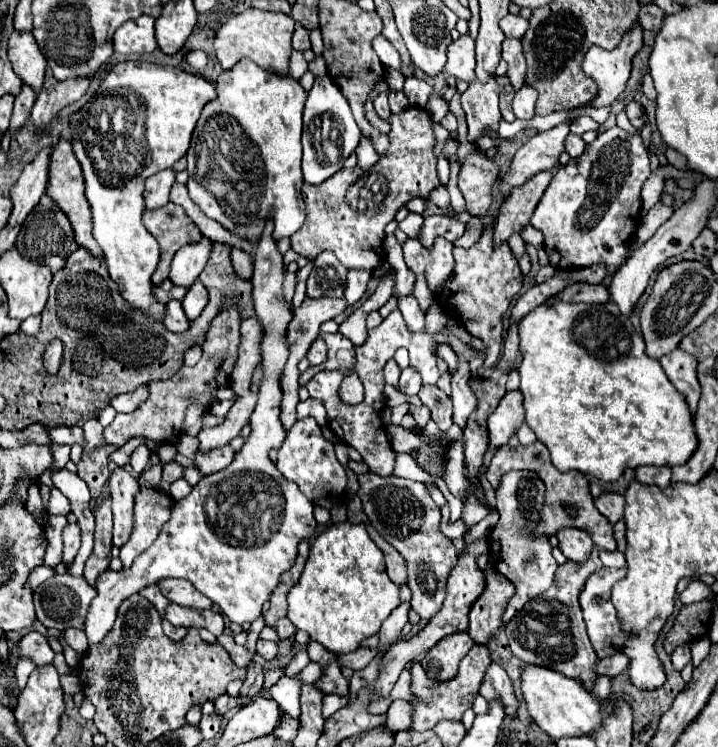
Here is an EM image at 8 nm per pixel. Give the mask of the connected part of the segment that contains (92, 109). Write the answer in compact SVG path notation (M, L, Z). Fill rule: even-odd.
M124 61L116 63L106 79L102 81L98 93L86 103L80 111L70 115L70 133L72 133L72 151L84 171L86 199L92 209L94 221L94 239L98 241L110 277L118 283L120 295L130 301L134 307L142 309L146 315L154 319L164 317L164 305L152 297L152 273L158 265L158 243L152 233L142 225L142 213L146 211L144 203L144 181L168 167L172 167L180 157L186 155L194 125L200 117L202 107L216 97L214 87L200 75L186 73L178 67L156 65L156 63L134 63ZM128 109L128 119L112 119L114 113L122 113Z

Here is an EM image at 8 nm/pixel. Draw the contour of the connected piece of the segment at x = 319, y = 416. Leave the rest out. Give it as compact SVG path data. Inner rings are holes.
M312 397L298 403L298 417L300 417L300 419L304 419L304 417L314 417L320 427L326 427L326 425L328 425L328 417L326 417L326 407L324 407L324 403L318 401L318 399L312 399Z

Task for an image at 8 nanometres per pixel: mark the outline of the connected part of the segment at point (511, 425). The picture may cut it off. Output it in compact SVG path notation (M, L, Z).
M510 391L502 397L496 411L488 417L488 435L490 435L488 451L498 451L502 445L506 445L522 423L524 423L522 393Z

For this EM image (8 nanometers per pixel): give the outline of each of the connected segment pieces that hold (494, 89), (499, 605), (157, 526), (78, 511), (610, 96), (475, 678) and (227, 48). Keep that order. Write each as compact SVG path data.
M496 75L490 77L490 81L472 81L468 89L462 93L462 109L466 113L466 123L468 123L468 141L476 143L484 127L498 129L498 123L502 119L500 109L498 109L498 95L500 95L500 85L496 81Z
M496 569L484 571L484 577L486 589L482 591L482 597L474 601L474 607L470 607L468 633L476 643L486 643L496 635L498 627L502 625L500 615L504 613L506 601L514 595L514 585Z
M140 489L134 505L134 527L130 539L120 547L120 561L130 567L132 561L146 551L158 537L162 525L168 521L172 511L172 497L160 495L154 489Z
M60 469L52 477L54 485L70 499L72 503L72 513L78 517L78 525L82 529L82 545L80 551L66 571L70 577L82 577L84 565L92 553L92 535L94 535L94 513L90 511L90 489L86 481L82 481L76 473L70 473L68 469Z
M640 25L626 33L622 43L612 51L598 51L590 47L582 61L582 71L598 85L598 93L588 107L608 107L624 91L630 77L630 63L634 53L642 47Z
M472 647L468 657L460 661L460 671L454 679L450 681L434 681L432 677L426 675L422 663L414 661L412 667L410 667L410 673L412 673L412 681L410 681L410 693L414 697L414 703L412 703L412 725L410 729L414 731L430 731L434 729L436 723L444 721L444 719L454 719L454 721L460 721L462 719L462 713L466 709L472 707L472 701L478 693L478 687L480 687L480 681L484 677L484 671L488 669L490 665L490 653L486 647Z
M246 9L230 17L214 37L216 57L222 69L232 69L242 57L250 57L254 63L264 67L270 73L288 75L288 59L290 59L290 39L294 31L294 19L286 13L272 13L264 9Z

